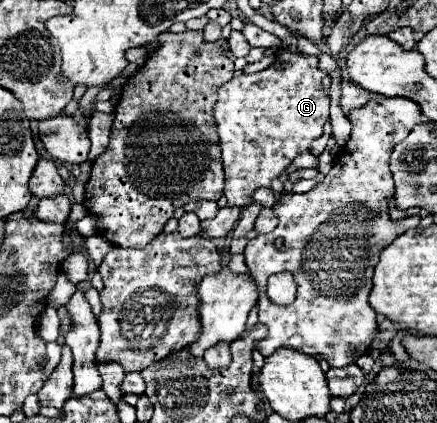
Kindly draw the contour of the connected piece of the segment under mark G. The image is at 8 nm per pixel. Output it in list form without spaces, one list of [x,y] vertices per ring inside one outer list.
[[[287,49],[277,51],[277,59],[271,67],[251,75],[233,77],[217,93],[215,121],[223,149],[223,169],[225,169],[225,189],[227,205],[245,207],[253,201],[253,191],[259,187],[269,187],[285,167],[303,151],[309,151],[313,139],[321,137],[323,125],[329,121],[329,97],[323,89],[323,77],[327,73],[317,67],[317,57],[291,53]]]

